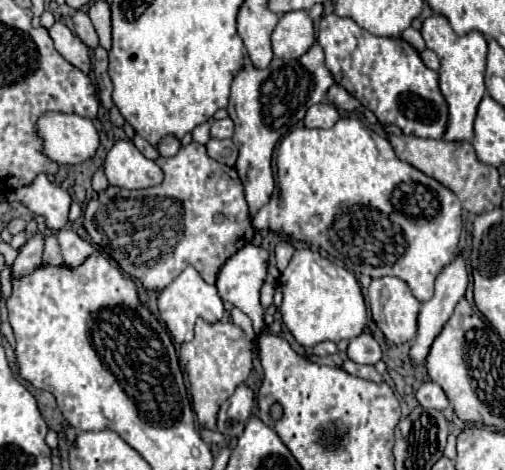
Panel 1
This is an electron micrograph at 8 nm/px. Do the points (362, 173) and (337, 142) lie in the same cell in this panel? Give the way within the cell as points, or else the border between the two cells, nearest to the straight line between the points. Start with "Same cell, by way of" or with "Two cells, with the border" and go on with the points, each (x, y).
Same cell, by way of (355, 168)

